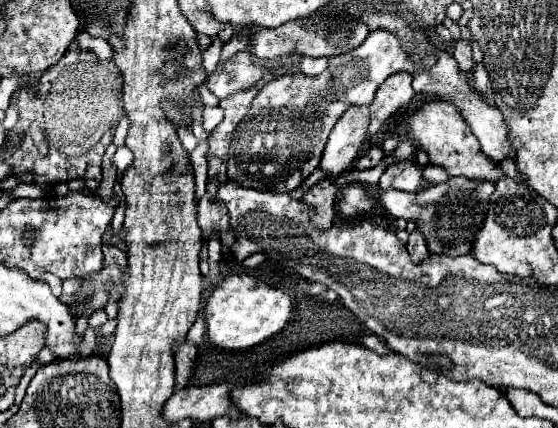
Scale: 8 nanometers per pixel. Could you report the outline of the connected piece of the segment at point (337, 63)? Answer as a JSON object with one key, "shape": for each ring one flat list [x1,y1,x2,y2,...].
{"shape":[[374,30,362,46,332,56,328,62,330,66,318,76,286,74,258,92,246,118,232,134,226,170,232,182,256,190,296,190,318,168,326,140,346,108,368,106,388,76,396,72,414,74,416,70,398,38,386,30]]}

